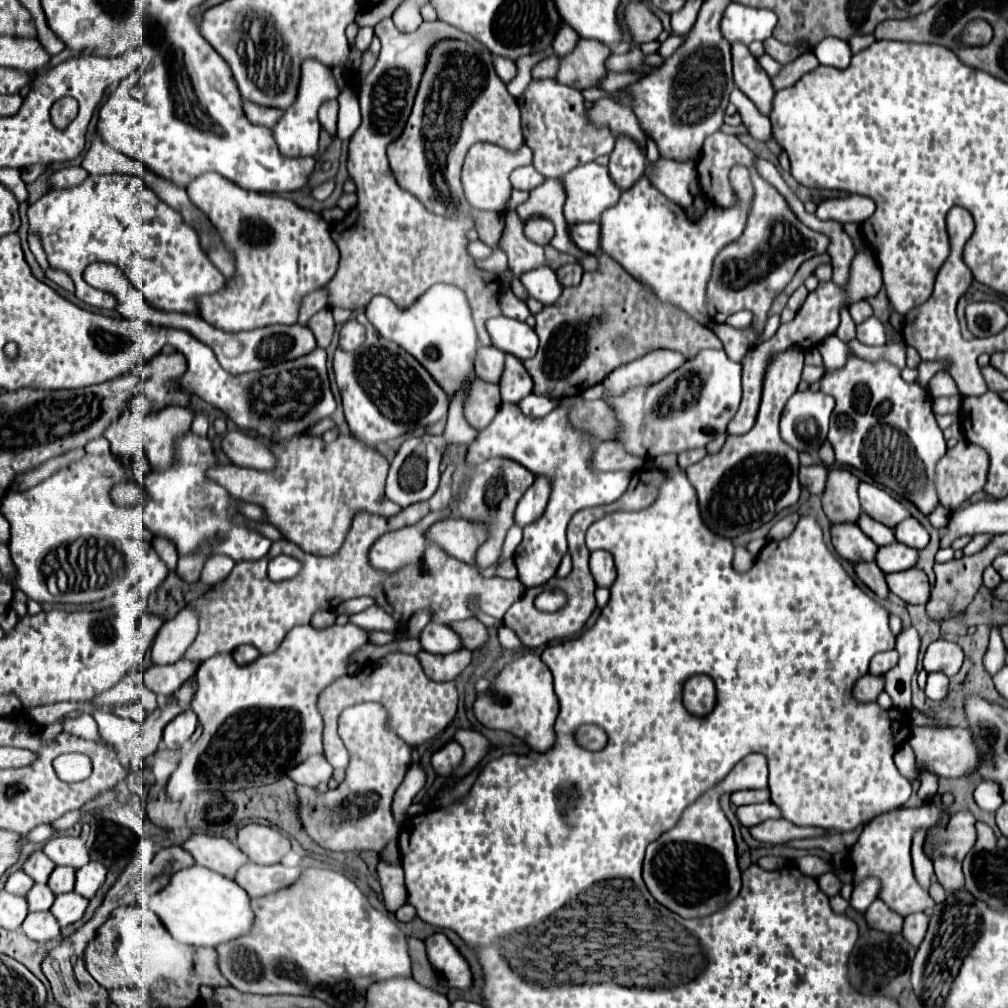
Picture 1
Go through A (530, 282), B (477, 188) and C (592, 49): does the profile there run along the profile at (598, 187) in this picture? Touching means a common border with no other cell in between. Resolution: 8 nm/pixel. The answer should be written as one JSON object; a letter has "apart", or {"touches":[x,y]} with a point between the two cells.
{"A":"apart","B":"apart","C":"apart"}

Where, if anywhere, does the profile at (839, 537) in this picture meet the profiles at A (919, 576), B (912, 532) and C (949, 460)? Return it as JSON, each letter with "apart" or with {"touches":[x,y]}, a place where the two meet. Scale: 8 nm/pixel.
{"A":"apart","B":"apart","C":"apart"}

